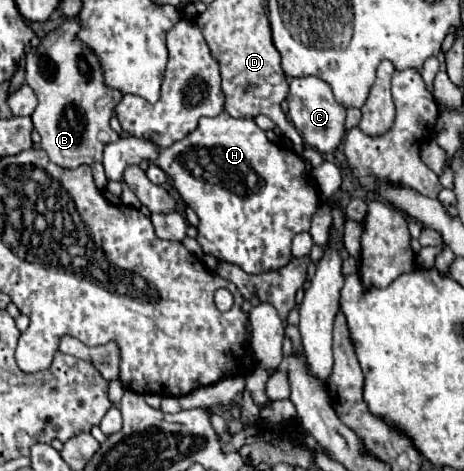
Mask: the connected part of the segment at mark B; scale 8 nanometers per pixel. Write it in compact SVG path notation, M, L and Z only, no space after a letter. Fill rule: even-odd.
M66 20L56 30L56 34L50 34L44 38L44 46L32 48L26 54L26 84L34 90L34 94L38 98L38 108L32 114L34 128L42 136L42 150L48 154L48 158L54 164L68 168L68 170L74 170L82 164L92 166L94 162L102 162L104 144L98 140L98 134L102 130L106 130L106 134L110 134L112 142L118 140L118 134L114 130L110 130L110 118L112 118L112 110L118 106L118 102L124 96L120 90L112 90L104 84L104 72L102 72L98 56L90 50L90 58L88 58L88 46L82 40L78 40L80 28L82 26L76 20ZM104 96L106 96L106 106L96 106L98 100Z

